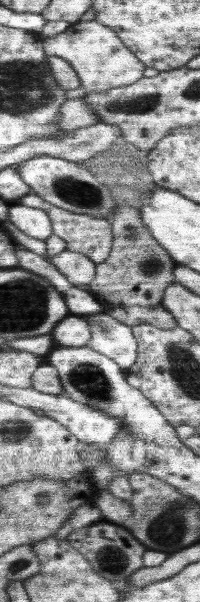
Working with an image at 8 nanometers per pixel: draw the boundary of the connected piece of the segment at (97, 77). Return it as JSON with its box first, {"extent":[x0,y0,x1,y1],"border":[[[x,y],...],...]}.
{"extent":[43,18,147,94],"border":[[[84,18],[71,23],[64,32],[50,38],[43,38],[43,47],[48,57],[63,58],[72,65],[87,94],[134,84],[144,77],[143,72],[147,68],[131,50],[128,50],[113,28],[104,26],[96,19]]]}

